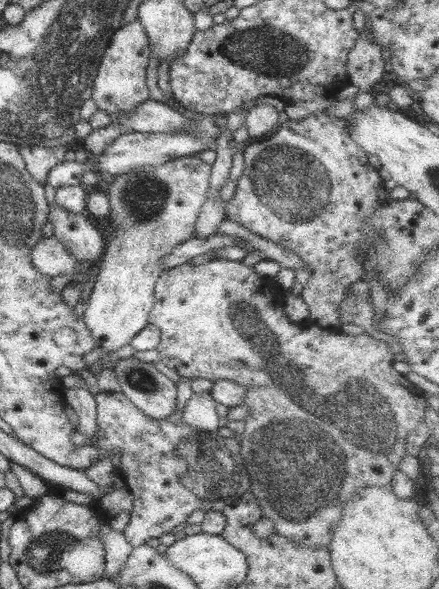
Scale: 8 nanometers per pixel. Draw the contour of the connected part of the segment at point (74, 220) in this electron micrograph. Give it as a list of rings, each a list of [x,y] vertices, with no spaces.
[[[54,201],[49,204],[49,222],[54,229],[54,237],[74,256],[74,259],[80,264],[83,261],[89,261],[95,265],[103,255],[106,245],[106,235],[97,225],[89,218],[86,213],[72,213],[65,210],[58,202]]]

